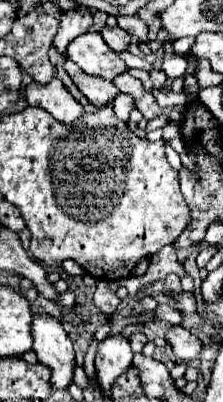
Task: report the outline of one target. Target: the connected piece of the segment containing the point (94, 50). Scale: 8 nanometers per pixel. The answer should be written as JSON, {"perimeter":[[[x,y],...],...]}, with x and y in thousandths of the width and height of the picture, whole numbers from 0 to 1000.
{"perimeter":[[[372,82],[300,112],[300,147],[345,157],[399,187],[453,187],[507,197],[570,177],[534,137],[480,117],[453,82]]]}

